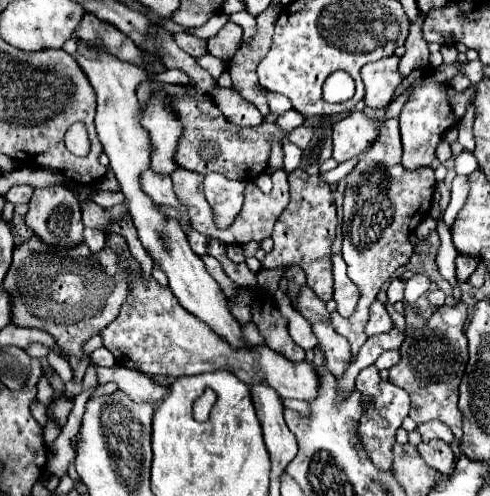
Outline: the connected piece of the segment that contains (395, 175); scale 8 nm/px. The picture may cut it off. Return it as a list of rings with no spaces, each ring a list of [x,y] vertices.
[[[390,119],[382,125],[378,139],[374,141],[374,145],[370,145],[364,159],[346,177],[346,181],[348,185],[344,191],[342,257],[348,265],[348,277],[358,285],[362,297],[352,317],[344,319],[336,311],[330,317],[332,327],[350,341],[352,353],[356,357],[358,349],[368,339],[364,333],[364,325],[368,321],[370,303],[376,299],[382,283],[388,281],[398,267],[408,265],[414,253],[414,245],[408,241],[408,237],[420,225],[420,221],[428,217],[432,195],[436,189],[436,179],[430,167],[422,167],[416,171],[408,171],[402,167],[398,119]]]

